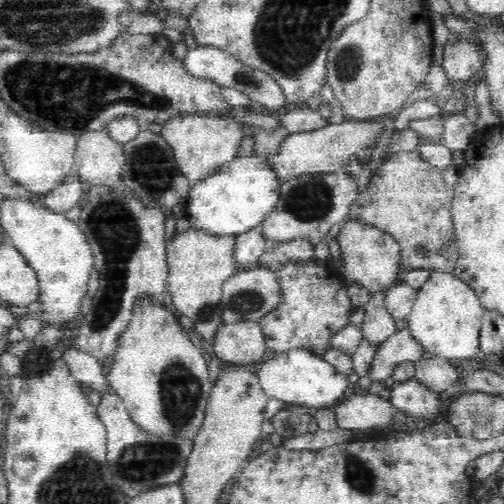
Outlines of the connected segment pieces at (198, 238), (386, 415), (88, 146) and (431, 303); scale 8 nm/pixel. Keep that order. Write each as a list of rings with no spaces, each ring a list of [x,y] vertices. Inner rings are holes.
[[[189,227],[188,230],[175,230],[172,238],[167,242],[167,267],[168,274],[165,280],[165,288],[168,301],[172,302],[184,316],[188,316],[194,321],[194,329],[204,340],[211,342],[214,331],[219,322],[219,298],[221,297],[221,284],[231,274],[237,273],[238,259],[234,255],[236,250],[236,235],[234,233],[215,233],[206,231],[200,227]]]
[[[370,393],[352,394],[337,401],[333,410],[336,427],[356,432],[368,432],[376,426],[390,425],[395,416],[389,400],[382,400]]]
[[[107,128],[83,132],[77,137],[73,166],[82,182],[114,184],[124,161],[122,142],[114,140]]]
[[[434,271],[417,288],[416,300],[408,316],[408,328],[424,345],[424,350],[443,358],[468,359],[479,348],[483,306],[476,291],[454,272]]]

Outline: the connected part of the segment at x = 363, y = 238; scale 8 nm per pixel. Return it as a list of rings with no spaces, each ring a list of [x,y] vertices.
[[[348,217],[336,237],[343,256],[343,267],[338,269],[343,283],[358,283],[370,289],[386,289],[397,284],[400,243],[388,231],[358,217]]]

